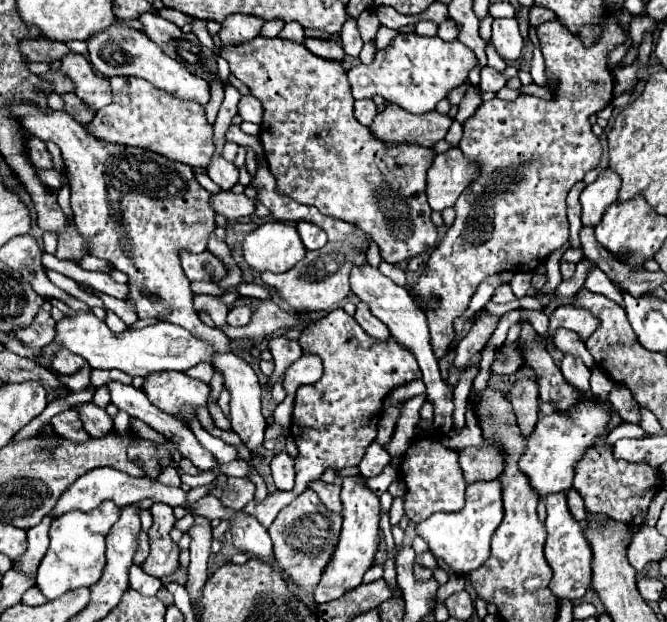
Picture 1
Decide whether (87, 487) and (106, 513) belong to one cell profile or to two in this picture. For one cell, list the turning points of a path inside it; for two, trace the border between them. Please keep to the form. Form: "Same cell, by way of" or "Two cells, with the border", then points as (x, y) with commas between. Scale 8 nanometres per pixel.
Two cells, with the border (55, 517), (62, 516), (73, 510), (89, 512), (89, 510), (94, 510), (97, 506), (100, 506), (104, 501), (113, 501), (120, 509)

